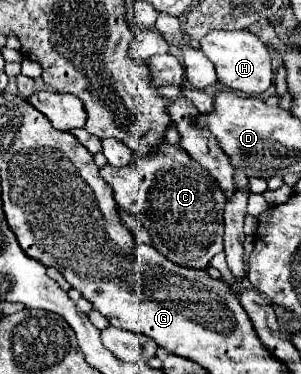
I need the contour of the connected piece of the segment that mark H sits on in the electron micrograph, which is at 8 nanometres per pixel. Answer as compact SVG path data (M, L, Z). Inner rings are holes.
M243 29L243 31L211 31L209 35L205 35L201 39L201 51L215 65L217 79L225 87L237 89L243 95L255 97L255 95L267 91L275 79L269 47L247 29Z

